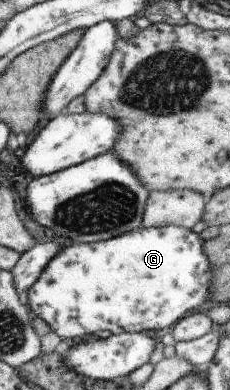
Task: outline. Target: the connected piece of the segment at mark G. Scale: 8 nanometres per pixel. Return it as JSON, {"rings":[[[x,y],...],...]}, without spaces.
{"rings":[[[166,226],[165,228],[144,228],[138,229],[108,238],[107,240],[100,240],[90,243],[64,243],[64,247],[51,257],[51,260],[42,268],[38,279],[27,290],[28,298],[26,305],[32,316],[42,319],[46,325],[51,329],[52,333],[59,336],[61,340],[70,341],[74,336],[80,340],[87,338],[96,333],[96,331],[110,331],[111,334],[119,334],[120,332],[145,332],[154,333],[162,327],[172,325],[174,321],[178,321],[182,316],[186,315],[190,309],[198,307],[201,303],[209,300],[209,281],[213,278],[212,272],[209,271],[209,263],[206,259],[206,252],[201,250],[203,242],[200,240],[198,234],[191,233],[189,229],[180,226]]]}

